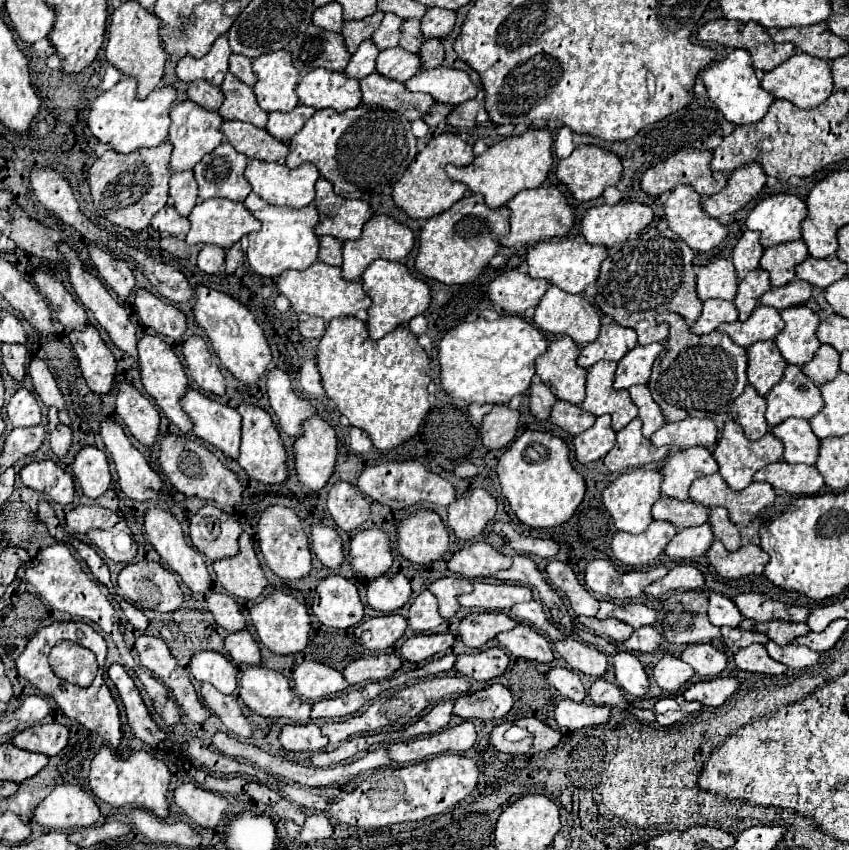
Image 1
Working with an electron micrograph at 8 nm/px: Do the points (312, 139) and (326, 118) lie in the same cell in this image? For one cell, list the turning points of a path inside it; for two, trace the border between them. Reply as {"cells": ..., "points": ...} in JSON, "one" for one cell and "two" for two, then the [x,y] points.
{"cells":"one","points":[[320,128]]}

